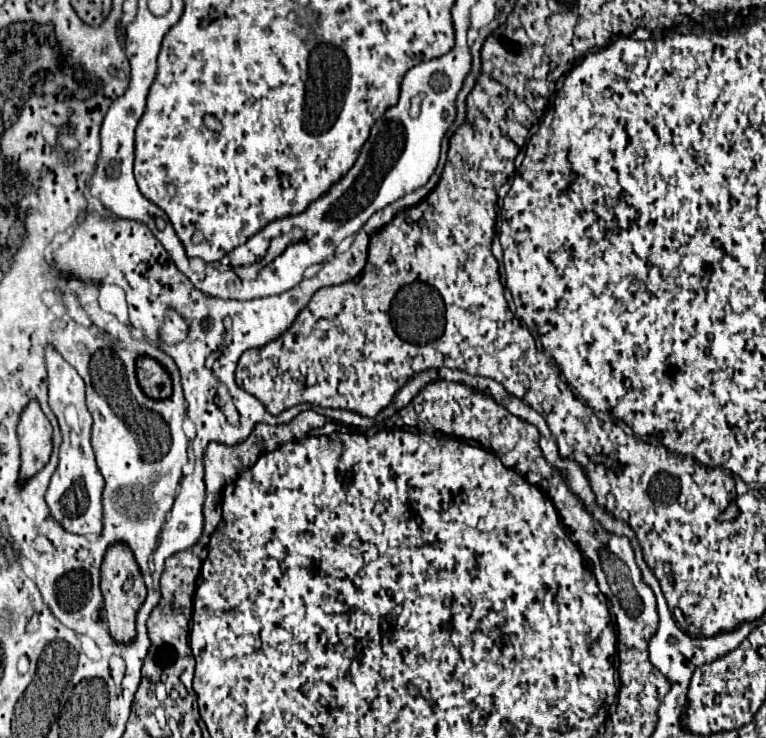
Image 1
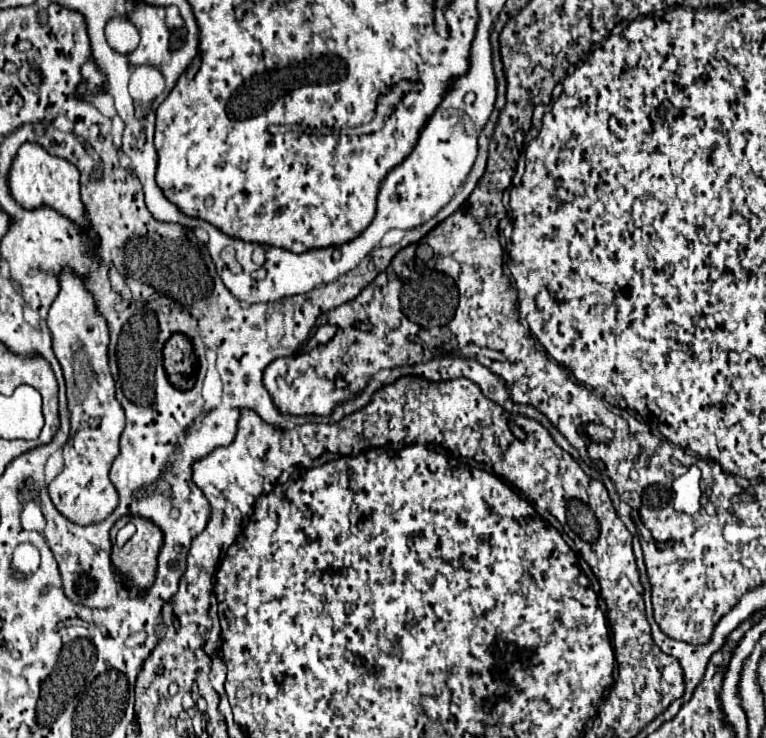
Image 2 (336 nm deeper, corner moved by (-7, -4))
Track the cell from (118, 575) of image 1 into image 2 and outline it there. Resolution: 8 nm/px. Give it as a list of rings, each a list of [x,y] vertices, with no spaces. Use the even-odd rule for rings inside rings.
[[[121,517],[113,529],[113,551],[111,551],[111,563],[113,569],[121,573],[129,581],[131,587],[137,587],[139,593],[151,589],[155,583],[155,569],[157,569],[157,553],[163,543],[161,531],[147,519],[139,517]],[[125,523],[133,523],[137,527],[137,533],[125,543],[125,547],[115,545],[115,535]]]

